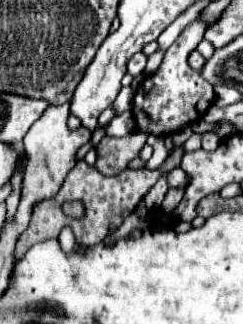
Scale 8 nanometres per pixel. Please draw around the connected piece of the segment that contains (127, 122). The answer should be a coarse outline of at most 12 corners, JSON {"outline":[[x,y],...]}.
{"outline":[[131,111],[119,115],[107,127],[113,137],[133,133],[135,121]]}

